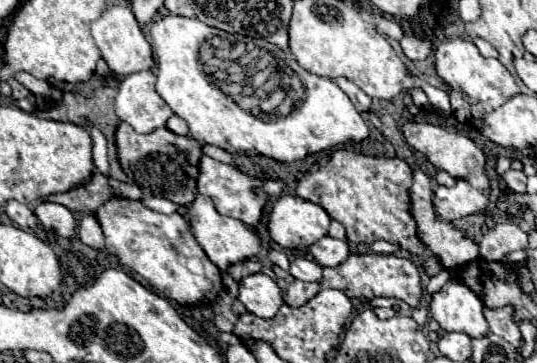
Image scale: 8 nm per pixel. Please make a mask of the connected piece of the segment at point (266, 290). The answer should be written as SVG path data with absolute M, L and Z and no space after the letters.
M263 272L251 274L239 282L239 300L259 318L273 318L283 304L279 286Z

